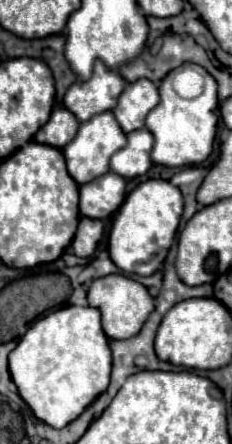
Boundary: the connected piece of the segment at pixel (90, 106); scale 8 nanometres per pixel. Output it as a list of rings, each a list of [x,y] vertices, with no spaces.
[[[97,61],[89,81],[77,81],[67,89],[63,105],[79,121],[87,121],[97,113],[111,111],[123,87],[125,87],[123,77],[117,71],[107,69],[101,61]]]

